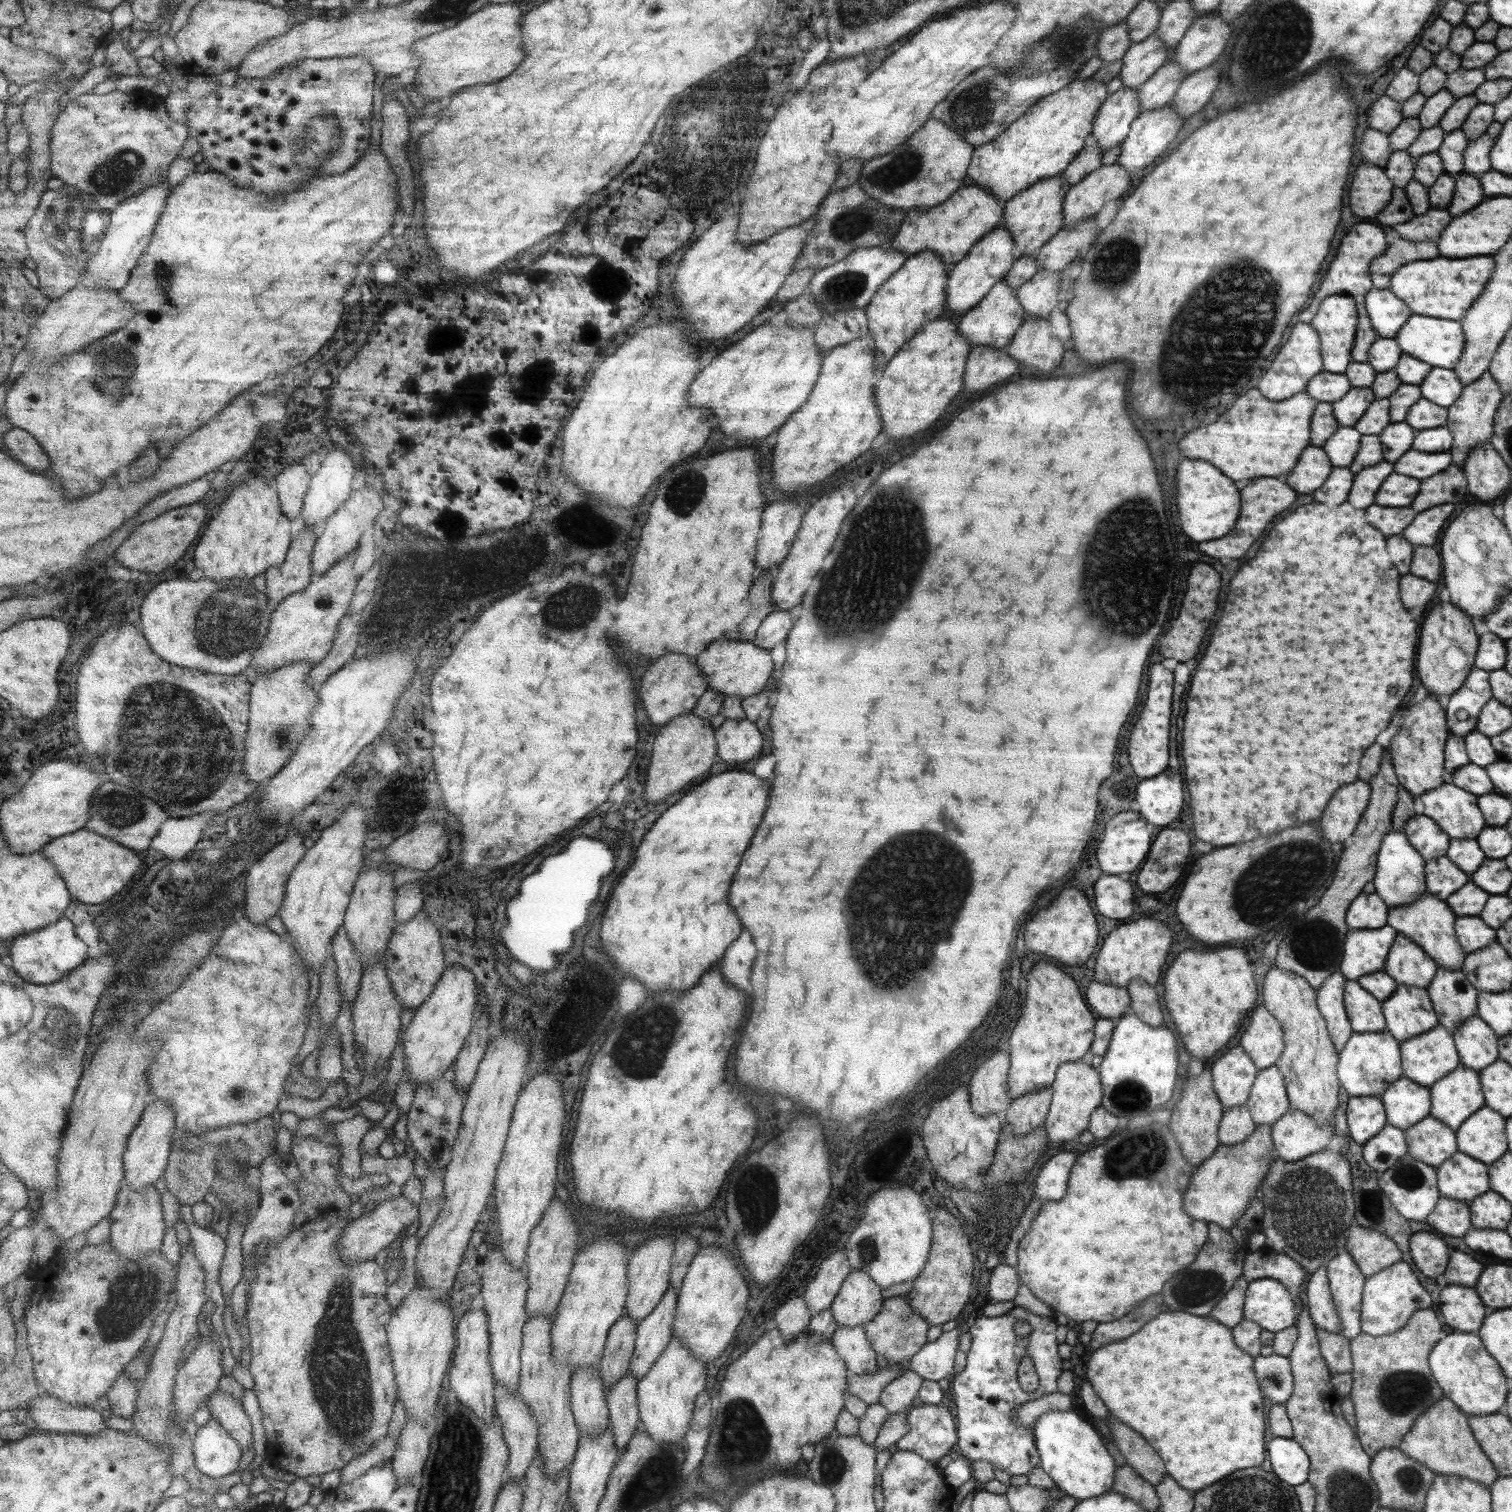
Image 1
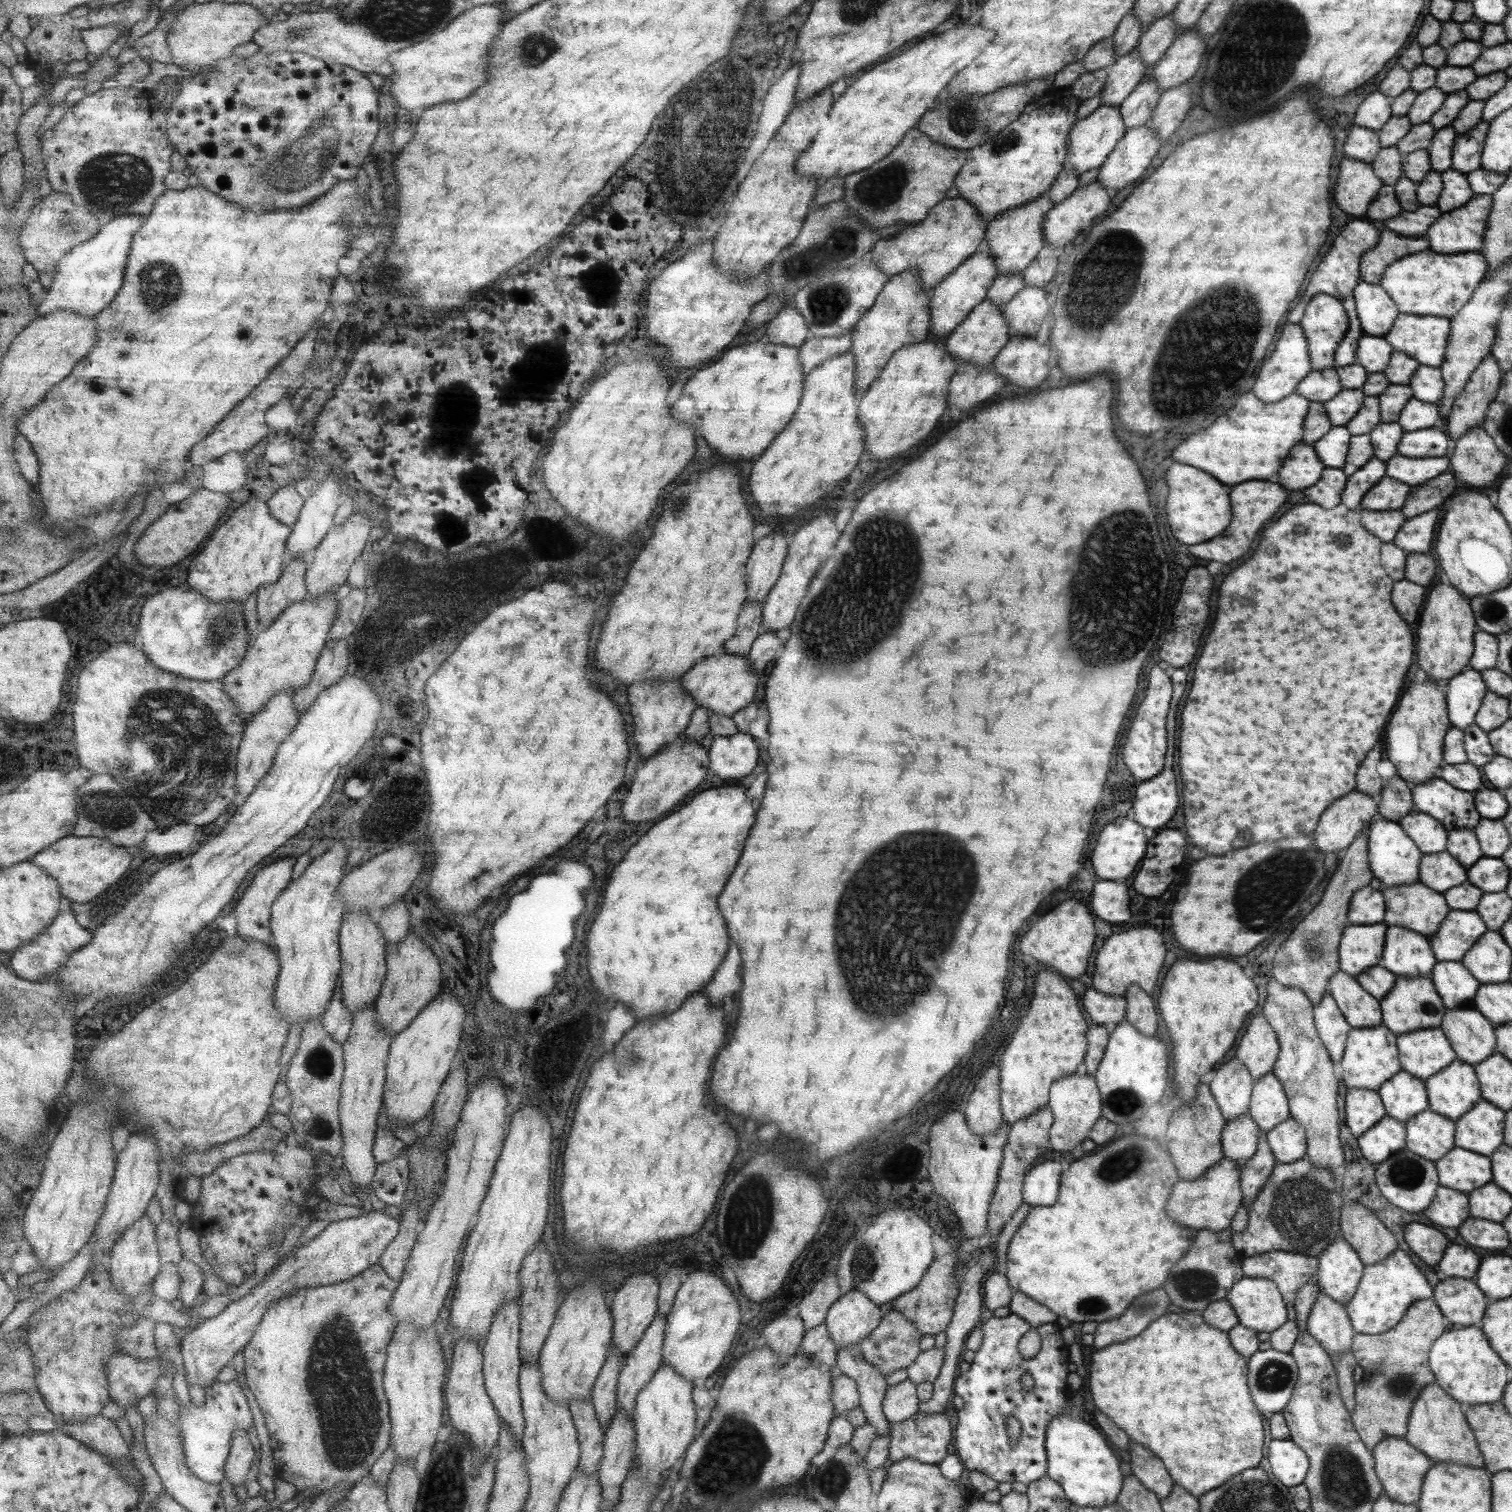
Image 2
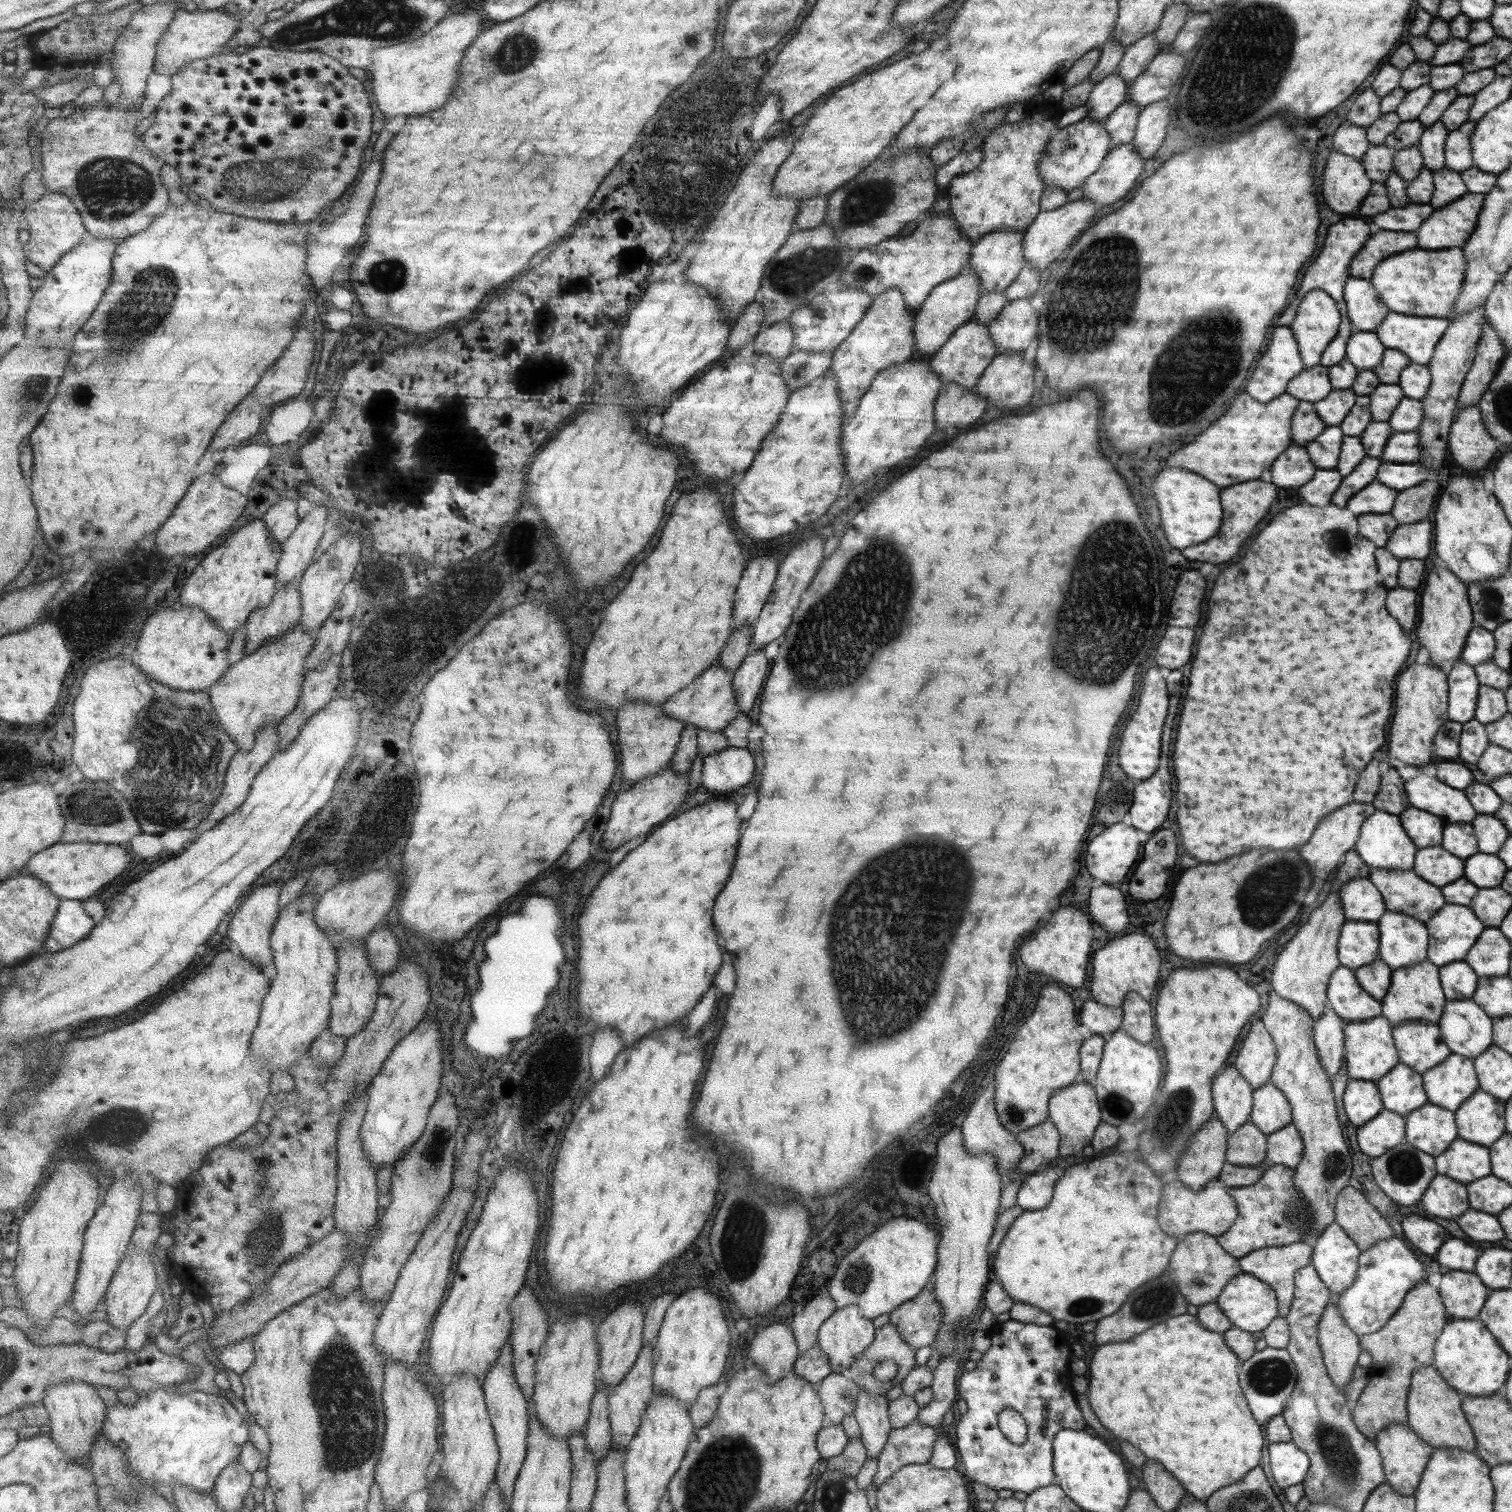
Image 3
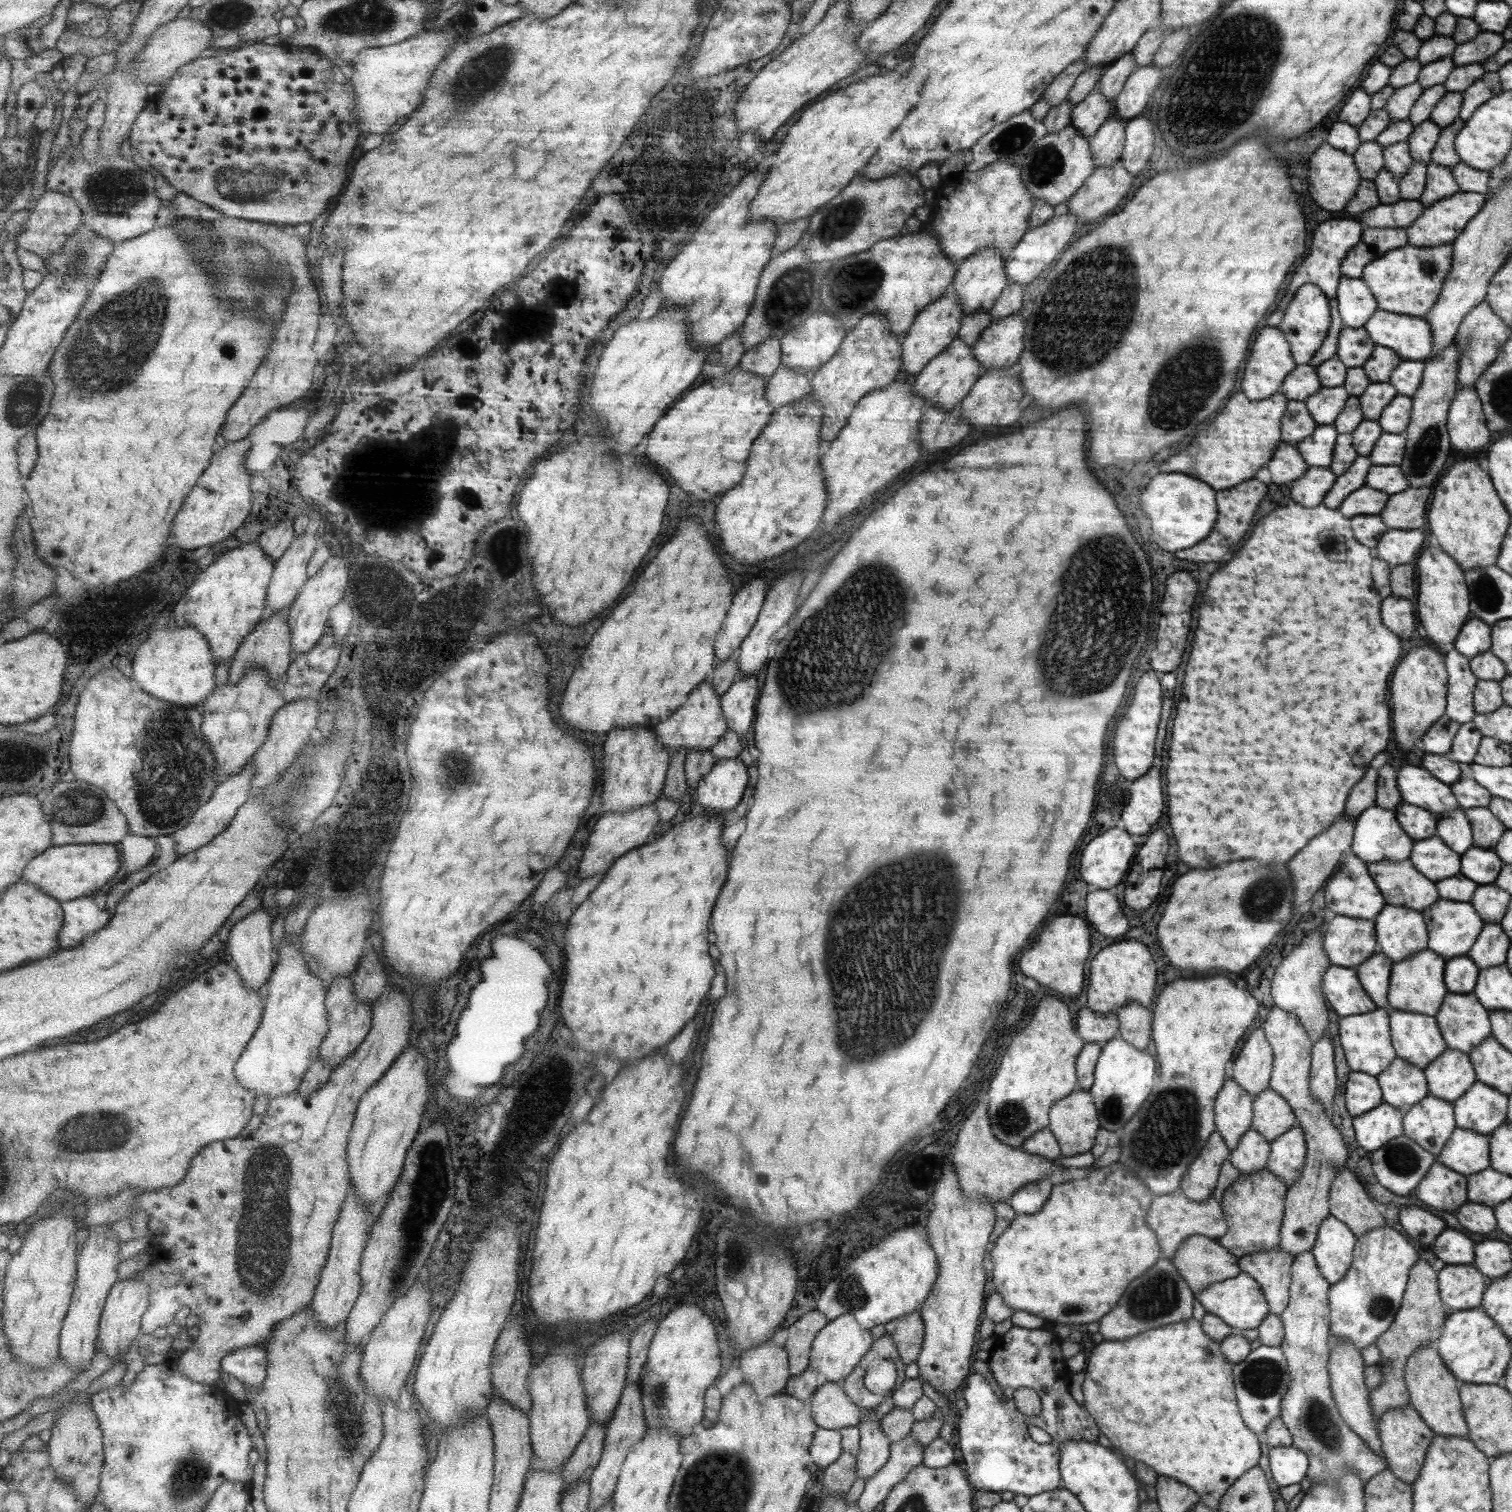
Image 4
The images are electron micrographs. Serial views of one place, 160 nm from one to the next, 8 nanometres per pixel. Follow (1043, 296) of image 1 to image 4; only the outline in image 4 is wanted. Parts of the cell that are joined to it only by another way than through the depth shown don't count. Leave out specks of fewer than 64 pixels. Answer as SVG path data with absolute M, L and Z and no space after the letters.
M1015 315L992 321L973 345L973 354L981 371L995 367L1010 367L1023 352L1025 323Z

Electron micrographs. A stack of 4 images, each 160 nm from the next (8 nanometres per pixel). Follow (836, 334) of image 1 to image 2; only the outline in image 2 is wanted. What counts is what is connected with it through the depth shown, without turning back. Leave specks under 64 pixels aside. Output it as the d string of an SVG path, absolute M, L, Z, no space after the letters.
M852 328L851 331L832 337L809 337L798 348L800 350L798 359L802 364L802 371L807 375L810 370L815 369L823 361L843 354L850 348L852 348Z

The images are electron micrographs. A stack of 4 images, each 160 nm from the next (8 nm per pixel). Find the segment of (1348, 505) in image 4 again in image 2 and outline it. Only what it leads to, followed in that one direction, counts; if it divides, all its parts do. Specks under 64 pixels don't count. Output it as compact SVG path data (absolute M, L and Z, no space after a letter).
M1385 478L1381 486L1373 486L1373 490L1365 494L1365 510L1397 510L1405 502L1407 494L1409 494L1407 484Z

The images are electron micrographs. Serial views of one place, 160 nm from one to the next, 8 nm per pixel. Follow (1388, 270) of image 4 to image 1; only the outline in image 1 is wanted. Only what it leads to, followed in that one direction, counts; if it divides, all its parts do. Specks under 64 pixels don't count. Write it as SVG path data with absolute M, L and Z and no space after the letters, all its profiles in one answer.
M1490 255L1469 258L1432 258L1421 262L1409 262L1399 268L1389 279L1388 290L1402 300L1416 315L1459 321L1472 308L1476 298L1484 292L1494 270L1494 260Z

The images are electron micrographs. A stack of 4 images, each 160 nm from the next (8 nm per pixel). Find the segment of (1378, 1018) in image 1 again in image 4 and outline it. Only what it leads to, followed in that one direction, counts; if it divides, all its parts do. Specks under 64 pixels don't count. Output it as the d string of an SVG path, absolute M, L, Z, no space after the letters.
M1331 964L1327 968L1322 977L1322 990L1337 1016L1367 1014L1376 1009L1375 1003L1362 989L1355 968Z

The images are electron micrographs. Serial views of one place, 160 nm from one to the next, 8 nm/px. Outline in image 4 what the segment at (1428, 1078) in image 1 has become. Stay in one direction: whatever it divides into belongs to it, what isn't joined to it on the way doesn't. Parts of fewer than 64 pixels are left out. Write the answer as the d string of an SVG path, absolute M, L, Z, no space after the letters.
M1386 1007L1396 1056L1424 1068L1447 1048L1436 1018Z

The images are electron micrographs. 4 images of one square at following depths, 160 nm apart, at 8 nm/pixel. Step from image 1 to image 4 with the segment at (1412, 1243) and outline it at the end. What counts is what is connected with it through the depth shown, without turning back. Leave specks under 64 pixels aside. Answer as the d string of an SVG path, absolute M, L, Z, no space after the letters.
M1415 1206L1398 1212L1398 1221L1407 1237L1425 1247L1432 1246L1433 1241L1445 1230L1445 1224L1437 1216Z

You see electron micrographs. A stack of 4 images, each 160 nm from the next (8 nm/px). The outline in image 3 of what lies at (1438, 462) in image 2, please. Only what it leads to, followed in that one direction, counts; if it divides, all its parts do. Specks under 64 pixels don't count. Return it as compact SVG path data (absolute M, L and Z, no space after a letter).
M1383 462L1383 464L1381 464L1381 474L1377 474L1377 482L1381 482L1381 484L1385 484L1387 488L1392 488L1399 492L1405 489L1411 489L1413 486L1417 486L1419 482L1431 479L1427 478L1427 476L1433 478L1433 474L1429 474L1425 468L1421 468L1419 463L1395 464L1395 462Z

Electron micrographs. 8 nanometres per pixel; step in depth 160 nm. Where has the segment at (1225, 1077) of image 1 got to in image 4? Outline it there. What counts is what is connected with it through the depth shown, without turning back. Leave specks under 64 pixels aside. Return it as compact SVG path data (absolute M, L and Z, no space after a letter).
M1231 1077L1225 1078L1223 1086L1216 1094L1215 1132L1224 1138L1229 1150L1247 1133L1251 1122L1251 1100L1254 1100L1252 1095Z

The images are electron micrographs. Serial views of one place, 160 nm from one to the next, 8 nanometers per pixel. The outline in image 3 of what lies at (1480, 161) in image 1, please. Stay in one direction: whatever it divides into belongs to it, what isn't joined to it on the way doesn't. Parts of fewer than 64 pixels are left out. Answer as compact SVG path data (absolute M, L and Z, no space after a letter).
M1467 119L1457 130L1448 133L1443 146L1443 166L1449 171L1461 173L1473 168L1469 137L1476 128L1476 122Z

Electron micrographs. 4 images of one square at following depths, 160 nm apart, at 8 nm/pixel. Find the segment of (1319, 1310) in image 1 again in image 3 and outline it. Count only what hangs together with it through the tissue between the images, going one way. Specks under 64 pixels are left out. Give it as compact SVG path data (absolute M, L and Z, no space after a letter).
M1334 1298L1324 1306L1324 1312L1321 1313L1320 1320L1316 1324L1316 1331L1317 1338L1319 1338L1320 1353L1323 1355L1329 1378L1332 1380L1333 1385L1337 1386L1343 1393L1345 1384L1353 1376L1352 1368L1357 1365L1360 1345L1359 1337L1345 1324Z

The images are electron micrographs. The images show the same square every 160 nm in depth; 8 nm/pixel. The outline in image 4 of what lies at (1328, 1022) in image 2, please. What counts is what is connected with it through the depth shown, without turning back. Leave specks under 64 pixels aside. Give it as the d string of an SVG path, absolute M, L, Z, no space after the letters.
M1325 1031L1312 1043L1310 1091L1315 1102L1321 1103L1327 1110L1329 1103L1335 1100L1340 1078L1335 1076L1334 1050L1330 1034Z

